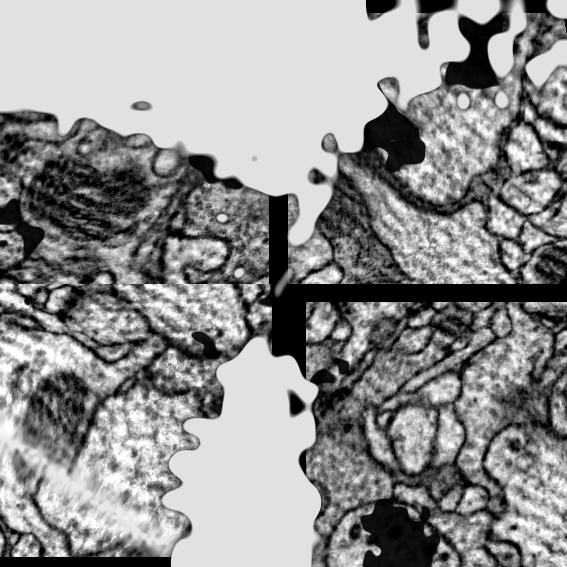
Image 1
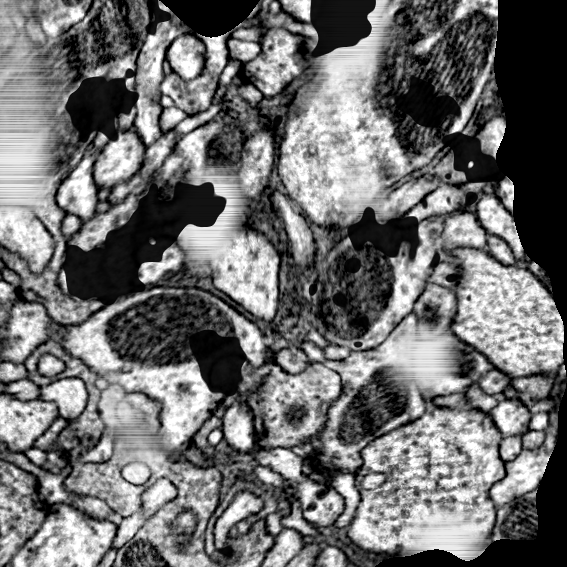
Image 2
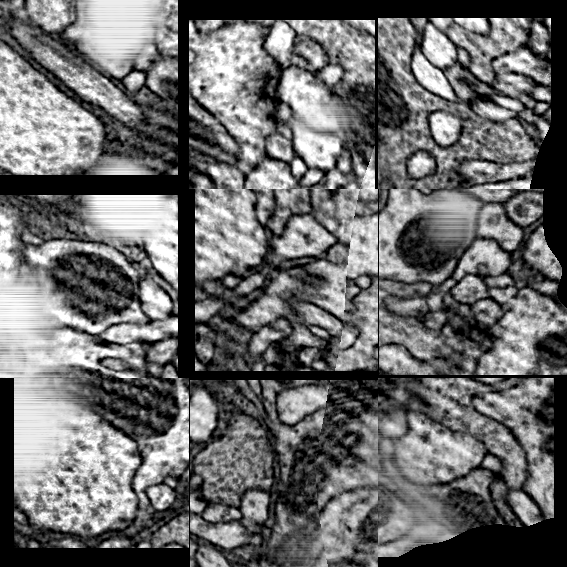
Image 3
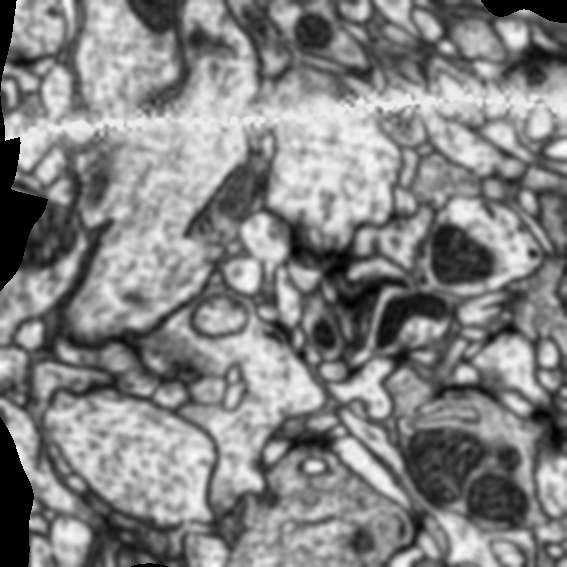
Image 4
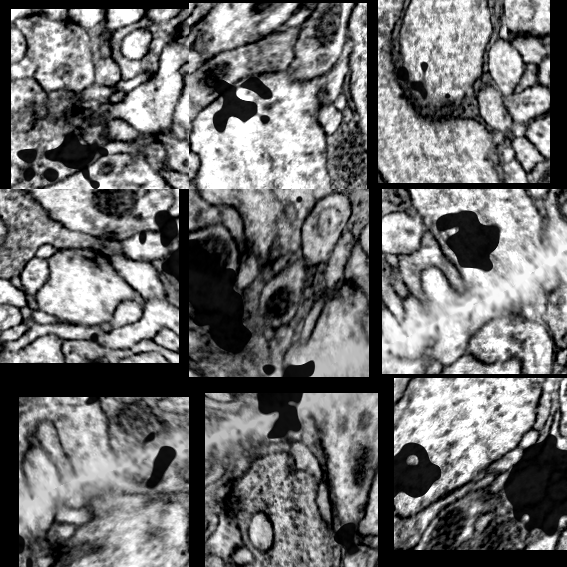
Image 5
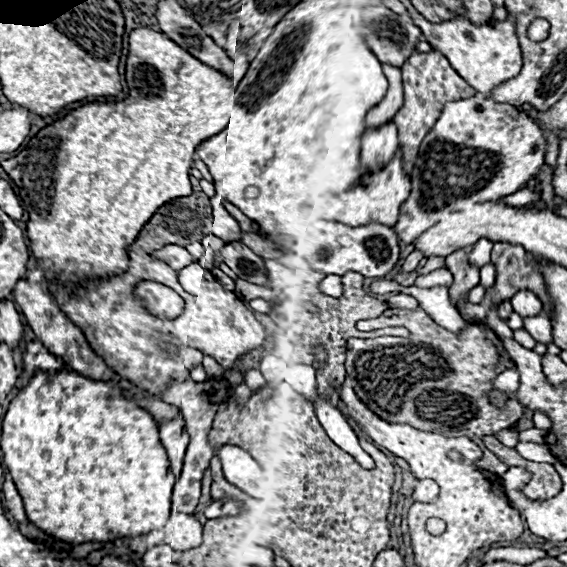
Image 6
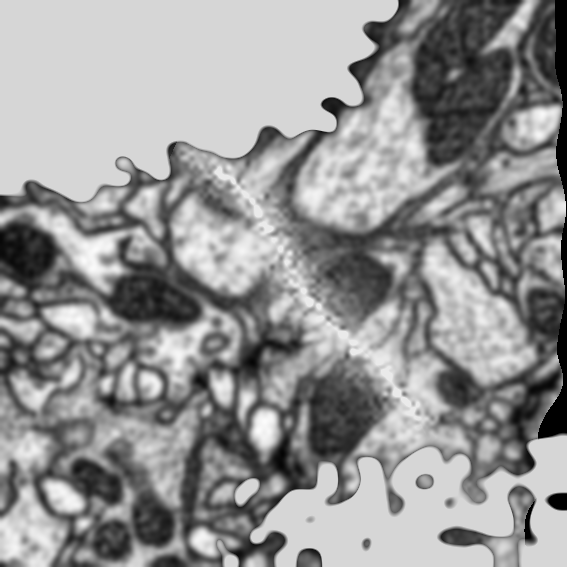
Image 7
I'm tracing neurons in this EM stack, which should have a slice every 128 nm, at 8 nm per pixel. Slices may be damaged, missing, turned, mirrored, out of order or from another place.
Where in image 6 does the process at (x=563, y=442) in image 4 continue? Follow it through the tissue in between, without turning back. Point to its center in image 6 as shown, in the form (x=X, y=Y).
(x=507, y=382)

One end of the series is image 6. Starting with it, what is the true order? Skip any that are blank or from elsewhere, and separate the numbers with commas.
6, 4, 5, 1, 3, 7, 2

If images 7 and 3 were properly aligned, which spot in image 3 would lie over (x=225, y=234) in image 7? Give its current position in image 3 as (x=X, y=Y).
(x=203, y=216)

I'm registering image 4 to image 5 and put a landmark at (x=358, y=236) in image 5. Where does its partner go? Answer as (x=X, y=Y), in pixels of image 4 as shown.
(x=266, y=282)

